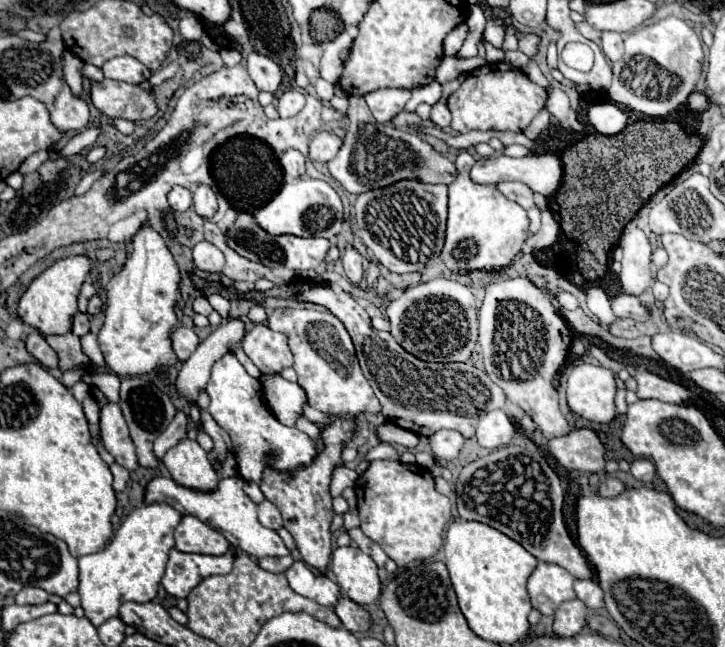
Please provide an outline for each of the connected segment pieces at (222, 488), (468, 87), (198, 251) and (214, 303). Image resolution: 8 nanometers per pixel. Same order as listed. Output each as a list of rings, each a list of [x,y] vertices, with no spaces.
[[[156,476],[146,486],[144,502],[148,502],[148,504],[150,502],[168,502],[180,514],[192,514],[192,516],[200,518],[204,524],[208,524],[214,530],[222,532],[230,544],[238,546],[240,550],[244,550],[252,558],[288,556],[290,550],[284,546],[282,538],[274,530],[264,528],[260,524],[260,520],[258,520],[258,506],[244,494],[242,484],[244,484],[244,480],[240,476],[230,476],[230,478],[220,478],[220,482],[218,482],[218,486],[214,490],[200,492],[200,490],[192,490],[192,488],[180,486],[172,478]]]
[[[508,62],[486,64],[466,76],[462,86],[448,98],[452,112],[452,130],[512,130],[522,132],[546,104],[546,90],[530,80],[520,68]]]
[[[202,240],[194,246],[194,262],[206,272],[220,272],[224,268],[224,254],[212,246],[212,242]]]
[[[212,294],[212,296],[208,296],[208,302],[210,302],[210,306],[212,306],[222,318],[228,316],[228,312],[230,312],[230,302],[228,302],[224,296]]]

